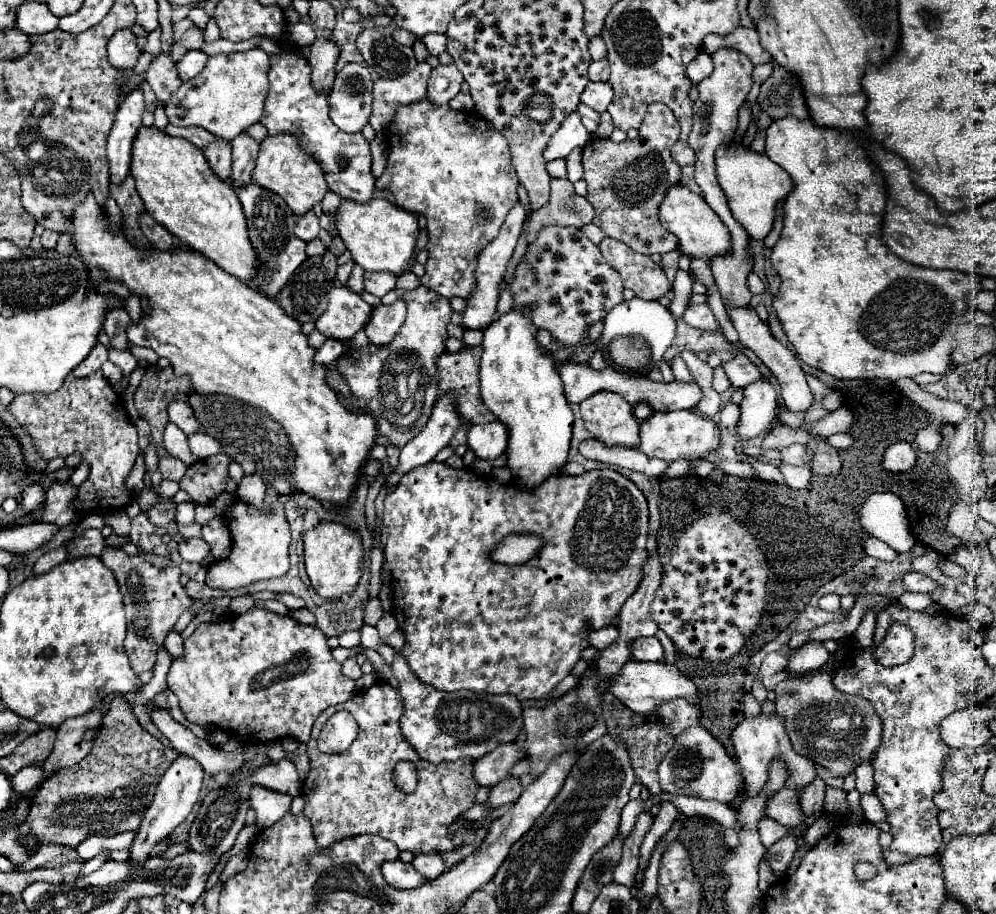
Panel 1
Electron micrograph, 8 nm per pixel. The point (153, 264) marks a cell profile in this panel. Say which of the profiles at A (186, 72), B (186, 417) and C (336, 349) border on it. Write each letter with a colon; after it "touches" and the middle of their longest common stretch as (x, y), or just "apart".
A: apart
B: touches (195, 415)
C: touches (315, 362)

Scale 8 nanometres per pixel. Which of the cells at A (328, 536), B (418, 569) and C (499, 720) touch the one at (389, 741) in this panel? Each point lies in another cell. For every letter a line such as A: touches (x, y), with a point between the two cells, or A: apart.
A: apart
B: apart
C: touches (413, 746)

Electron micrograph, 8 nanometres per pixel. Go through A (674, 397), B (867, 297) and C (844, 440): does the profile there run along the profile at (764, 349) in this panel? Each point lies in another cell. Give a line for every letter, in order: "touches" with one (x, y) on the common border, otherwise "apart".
A: apart
B: touches (796, 355)
C: apart

